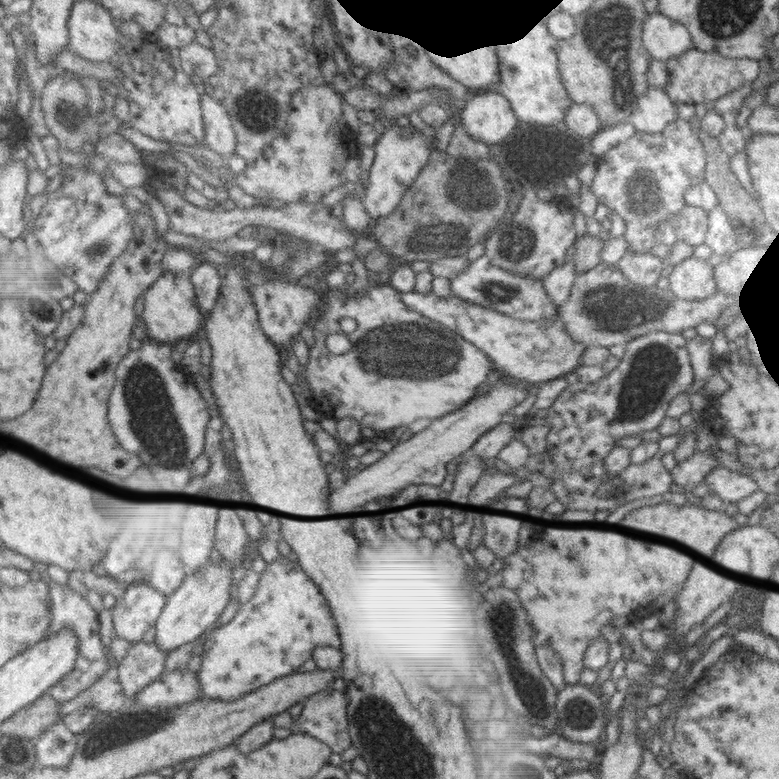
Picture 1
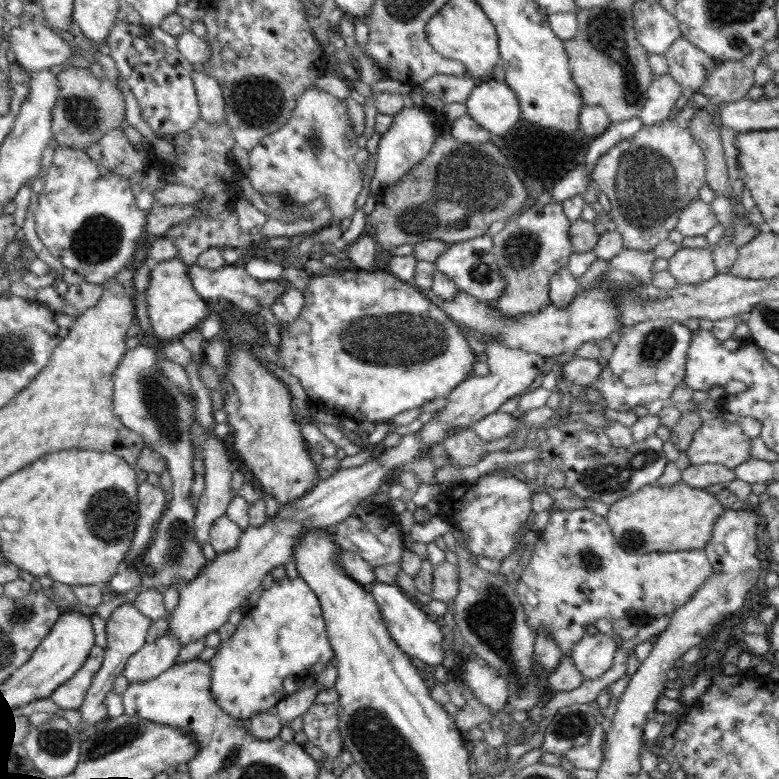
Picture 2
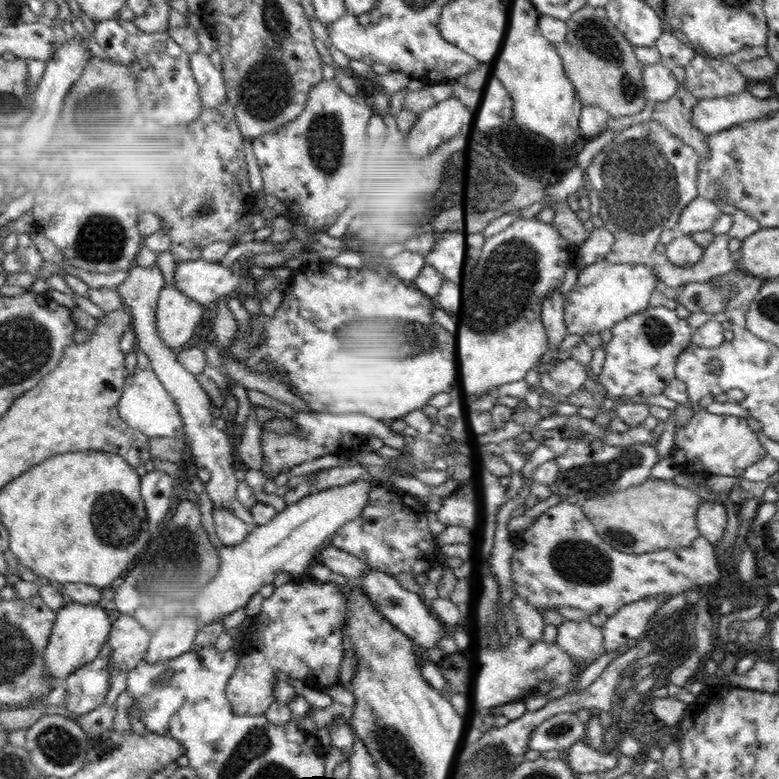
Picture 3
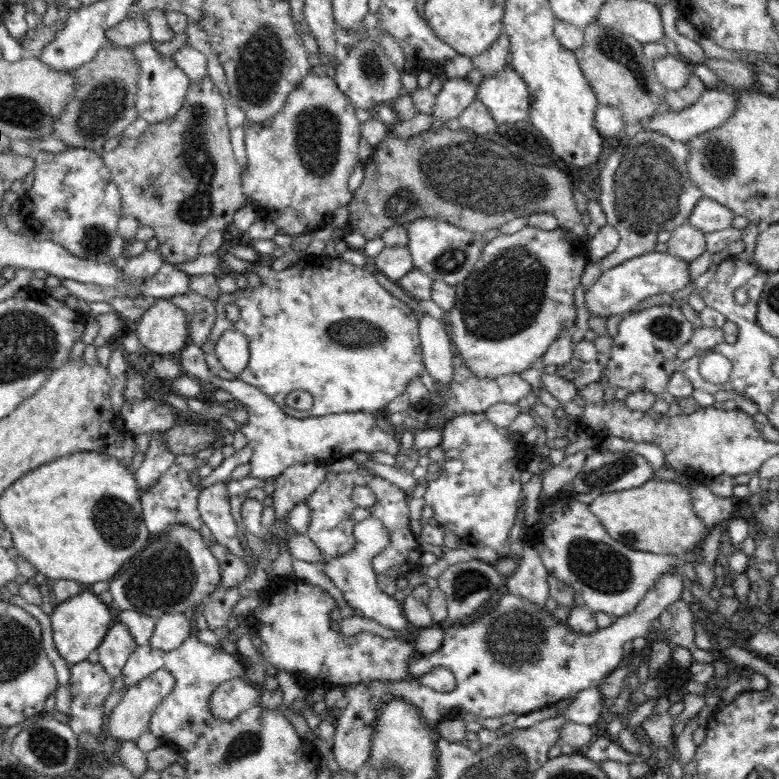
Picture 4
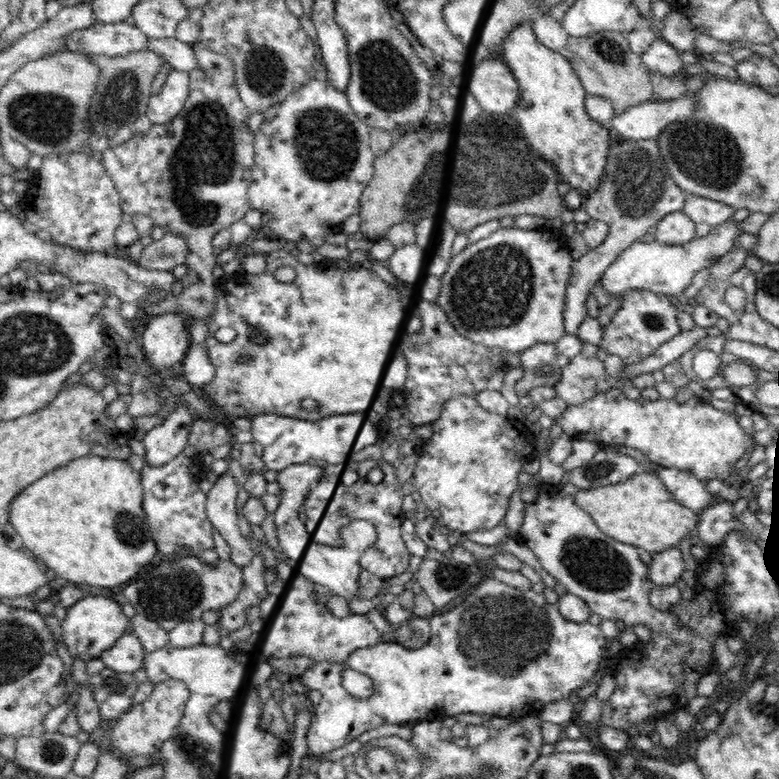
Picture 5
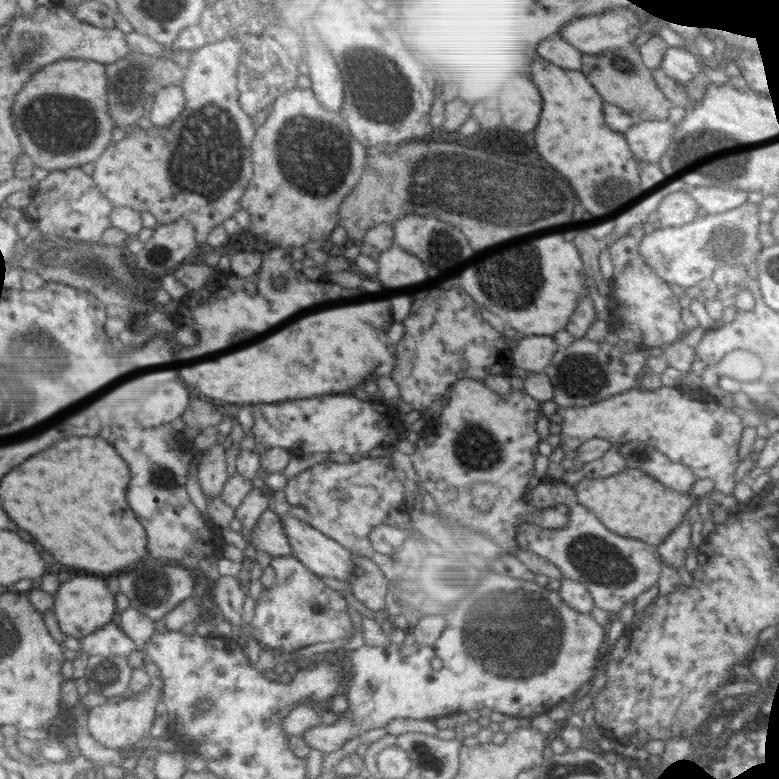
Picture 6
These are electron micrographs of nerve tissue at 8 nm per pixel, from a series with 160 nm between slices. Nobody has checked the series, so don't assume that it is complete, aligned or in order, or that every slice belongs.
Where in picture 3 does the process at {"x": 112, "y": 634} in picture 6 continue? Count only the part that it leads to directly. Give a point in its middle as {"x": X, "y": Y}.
{"x": 129, "y": 641}

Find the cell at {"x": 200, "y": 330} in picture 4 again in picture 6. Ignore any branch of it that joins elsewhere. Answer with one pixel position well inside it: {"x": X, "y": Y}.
{"x": 195, "y": 171}

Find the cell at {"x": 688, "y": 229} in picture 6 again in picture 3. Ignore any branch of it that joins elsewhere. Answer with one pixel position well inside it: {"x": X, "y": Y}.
{"x": 606, "y": 294}

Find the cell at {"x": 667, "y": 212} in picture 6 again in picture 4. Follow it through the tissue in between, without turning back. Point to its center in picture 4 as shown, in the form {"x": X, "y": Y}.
{"x": 688, "y": 243}

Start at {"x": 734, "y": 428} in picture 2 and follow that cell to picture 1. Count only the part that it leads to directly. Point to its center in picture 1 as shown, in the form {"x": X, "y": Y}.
{"x": 688, "y": 474}

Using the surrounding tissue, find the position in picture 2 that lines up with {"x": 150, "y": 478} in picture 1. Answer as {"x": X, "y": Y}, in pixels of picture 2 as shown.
{"x": 153, "y": 460}

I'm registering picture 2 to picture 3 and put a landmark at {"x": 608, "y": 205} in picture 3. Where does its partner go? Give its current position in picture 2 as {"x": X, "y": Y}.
{"x": 615, "y": 206}

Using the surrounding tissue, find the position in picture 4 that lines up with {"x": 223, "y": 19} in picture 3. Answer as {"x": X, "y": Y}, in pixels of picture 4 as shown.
{"x": 216, "y": 18}

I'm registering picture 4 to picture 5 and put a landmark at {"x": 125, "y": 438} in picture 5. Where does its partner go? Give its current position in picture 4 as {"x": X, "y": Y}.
{"x": 116, "y": 435}

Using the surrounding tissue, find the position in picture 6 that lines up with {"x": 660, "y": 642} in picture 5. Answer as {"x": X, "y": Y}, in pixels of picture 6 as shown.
{"x": 664, "y": 639}

